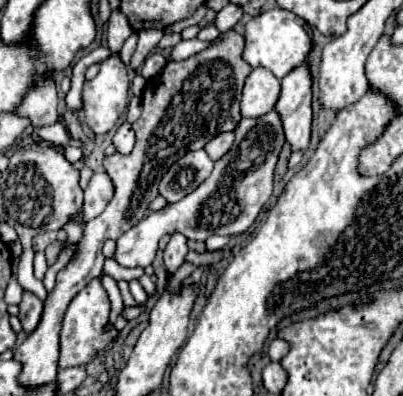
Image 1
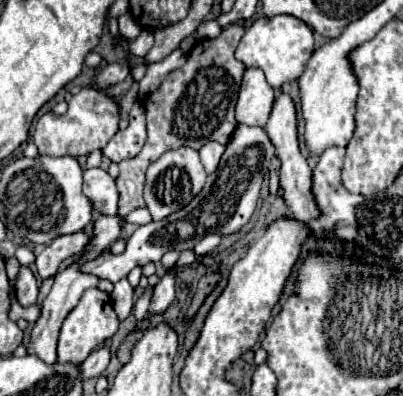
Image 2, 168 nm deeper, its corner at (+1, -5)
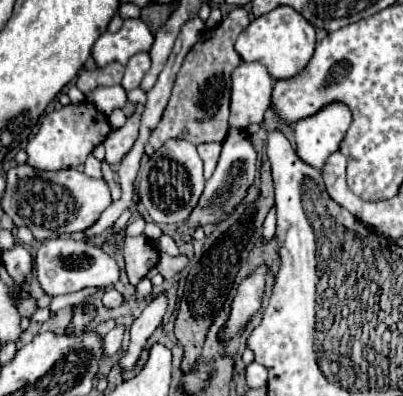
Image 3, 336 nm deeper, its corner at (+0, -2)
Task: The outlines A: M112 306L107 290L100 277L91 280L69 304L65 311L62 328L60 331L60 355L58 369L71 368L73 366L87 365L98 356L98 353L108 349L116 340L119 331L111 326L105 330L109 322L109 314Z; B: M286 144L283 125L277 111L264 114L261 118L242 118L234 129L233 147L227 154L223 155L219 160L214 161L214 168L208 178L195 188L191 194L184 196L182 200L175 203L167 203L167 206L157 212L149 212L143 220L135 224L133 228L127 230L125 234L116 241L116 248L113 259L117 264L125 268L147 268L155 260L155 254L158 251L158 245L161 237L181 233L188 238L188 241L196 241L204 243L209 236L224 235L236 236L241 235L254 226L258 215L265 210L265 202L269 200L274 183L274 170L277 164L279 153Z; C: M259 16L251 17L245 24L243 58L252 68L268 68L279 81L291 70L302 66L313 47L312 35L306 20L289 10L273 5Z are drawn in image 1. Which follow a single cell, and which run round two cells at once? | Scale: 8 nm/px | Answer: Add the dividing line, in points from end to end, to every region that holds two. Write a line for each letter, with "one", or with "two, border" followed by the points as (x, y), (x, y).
A: one
B: one
C: one

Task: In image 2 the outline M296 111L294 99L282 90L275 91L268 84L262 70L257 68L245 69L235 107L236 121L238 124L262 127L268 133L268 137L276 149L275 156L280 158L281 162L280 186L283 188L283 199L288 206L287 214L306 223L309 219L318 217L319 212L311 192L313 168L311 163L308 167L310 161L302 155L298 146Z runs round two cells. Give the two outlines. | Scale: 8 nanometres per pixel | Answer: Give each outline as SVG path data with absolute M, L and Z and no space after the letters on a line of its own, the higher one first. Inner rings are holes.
M247 68L240 83L235 116L238 124L266 126L277 91L268 84L262 70Z
M282 90L277 91L272 112L270 112L268 122L266 122L266 126L263 129L268 133L270 141L274 144L276 149L275 156L280 158L280 186L283 188L283 199L288 206L287 214L306 223L309 219L318 217L319 212L311 192L313 168L311 163L308 167L310 161L302 155L298 146L298 119L296 118L296 111L294 99Z

